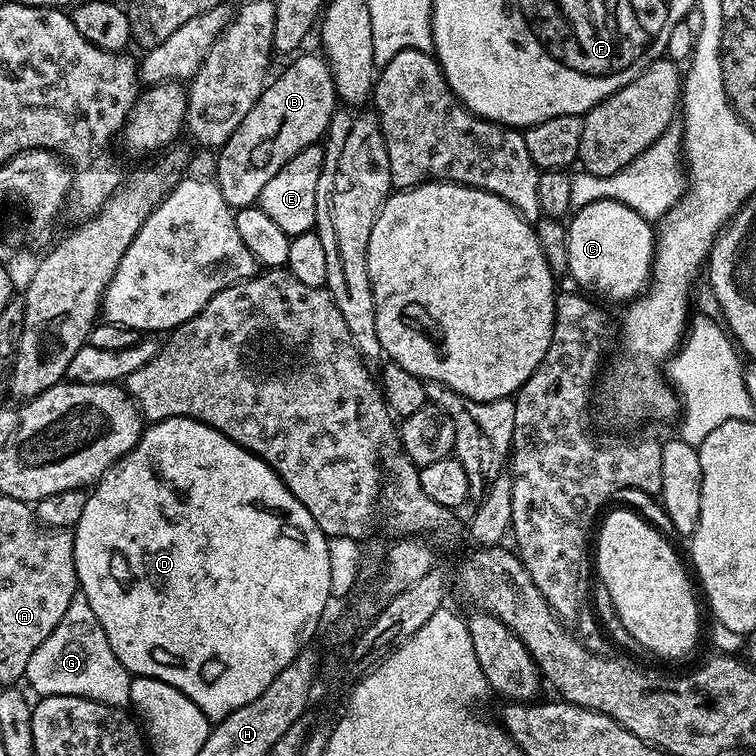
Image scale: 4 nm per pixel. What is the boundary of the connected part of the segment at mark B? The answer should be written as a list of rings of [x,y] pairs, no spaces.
[[[323,55],[299,56],[273,84],[271,81],[265,87],[258,102],[254,102],[250,114],[238,122],[238,130],[234,130],[234,134],[230,134],[227,142],[218,149],[217,156],[220,157],[216,160],[214,179],[222,190],[222,198],[226,198],[233,210],[253,207],[259,201],[262,186],[266,186],[266,182],[270,182],[270,178],[274,178],[274,174],[278,174],[278,170],[282,170],[282,166],[286,166],[286,162],[290,162],[298,150],[306,150],[306,146],[321,143],[325,139],[332,115],[338,107],[332,71]]]

